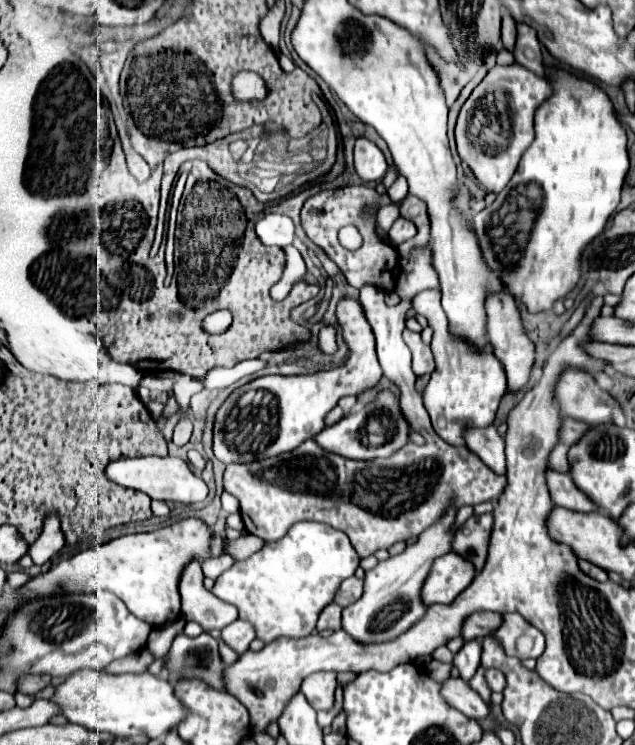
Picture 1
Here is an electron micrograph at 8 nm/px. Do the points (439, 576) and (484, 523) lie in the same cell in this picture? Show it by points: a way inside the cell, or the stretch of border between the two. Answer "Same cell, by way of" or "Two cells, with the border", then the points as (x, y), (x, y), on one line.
Two cells, with the border (451, 551), (458, 553), (458, 556), (465, 558), (467, 561), (470, 561), (471, 565), (474, 566), (476, 574)

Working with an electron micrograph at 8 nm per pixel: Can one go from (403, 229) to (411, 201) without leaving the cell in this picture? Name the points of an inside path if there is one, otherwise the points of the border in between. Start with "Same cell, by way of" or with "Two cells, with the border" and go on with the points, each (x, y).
Two cells, with the border (396, 247), (414, 239), (417, 234), (417, 228), (411, 219), (400, 217)

